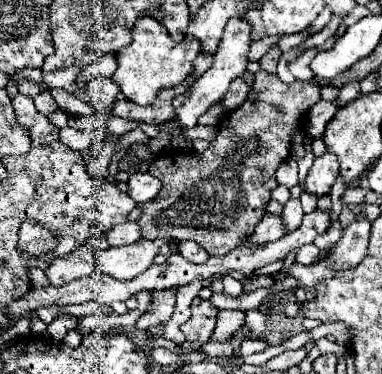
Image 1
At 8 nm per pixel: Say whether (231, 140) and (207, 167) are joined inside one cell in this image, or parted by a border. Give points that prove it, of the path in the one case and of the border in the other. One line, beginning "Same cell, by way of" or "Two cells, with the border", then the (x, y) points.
Same cell, by way of (227, 161)

